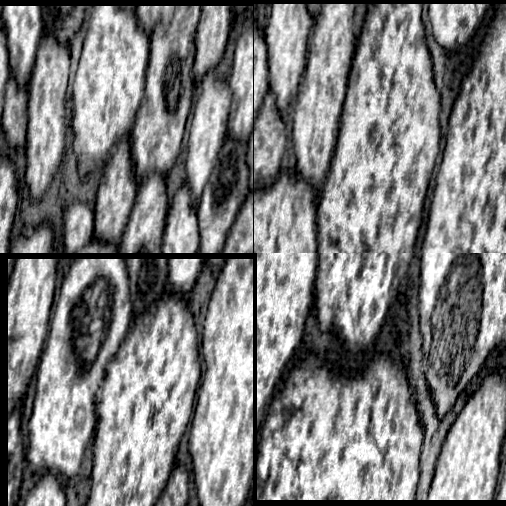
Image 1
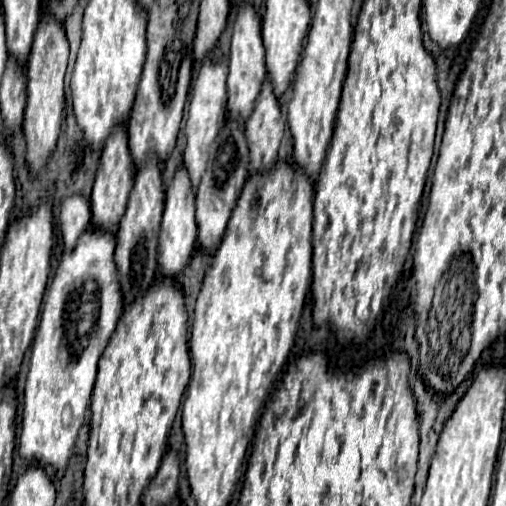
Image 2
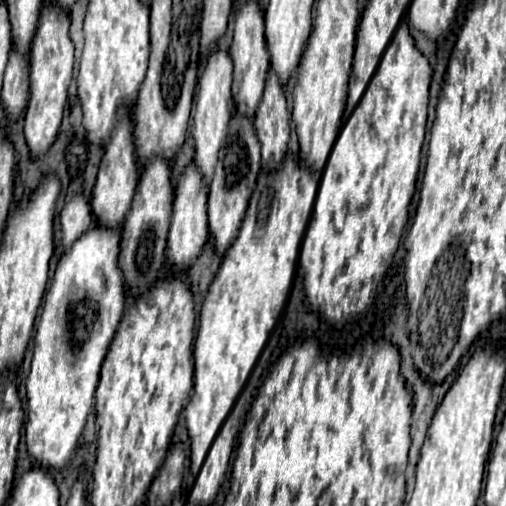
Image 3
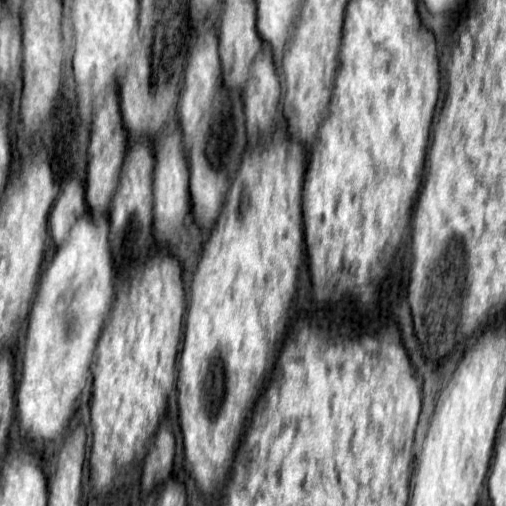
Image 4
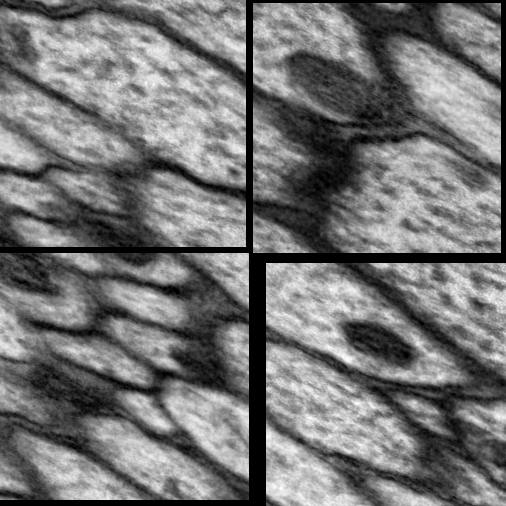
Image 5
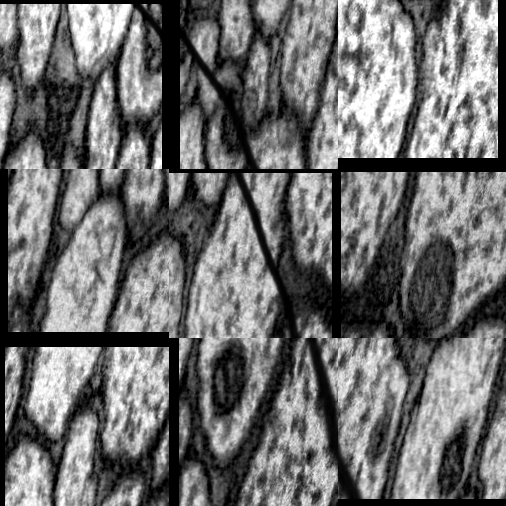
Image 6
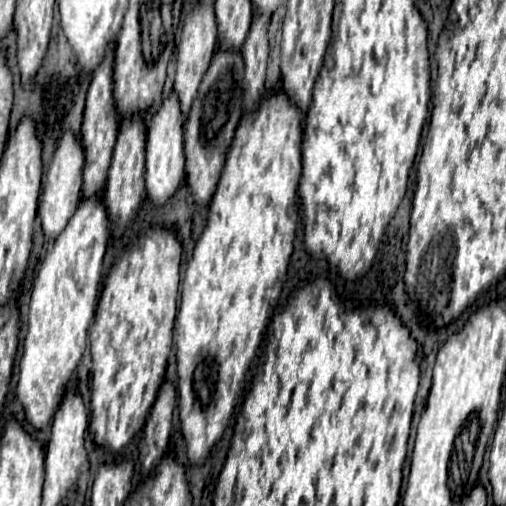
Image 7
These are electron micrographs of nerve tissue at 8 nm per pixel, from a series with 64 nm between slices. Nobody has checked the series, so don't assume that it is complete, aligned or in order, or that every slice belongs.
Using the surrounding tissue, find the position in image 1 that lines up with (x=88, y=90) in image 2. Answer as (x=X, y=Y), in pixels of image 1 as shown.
(x=88, y=95)

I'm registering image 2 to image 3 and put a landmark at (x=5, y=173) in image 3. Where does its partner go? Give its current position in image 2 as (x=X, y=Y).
(x=3, y=172)

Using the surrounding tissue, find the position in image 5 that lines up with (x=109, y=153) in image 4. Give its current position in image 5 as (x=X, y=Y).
(x=109, y=353)

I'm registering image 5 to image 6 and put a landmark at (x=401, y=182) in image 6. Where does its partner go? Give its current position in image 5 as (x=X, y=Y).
(x=217, y=75)

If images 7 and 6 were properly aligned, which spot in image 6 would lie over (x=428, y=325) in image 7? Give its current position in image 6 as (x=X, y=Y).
(x=421, y=333)

